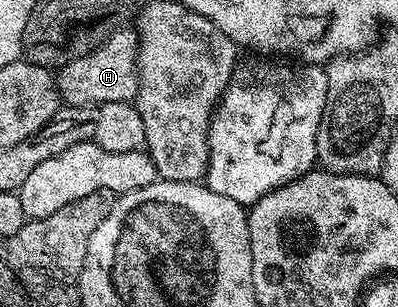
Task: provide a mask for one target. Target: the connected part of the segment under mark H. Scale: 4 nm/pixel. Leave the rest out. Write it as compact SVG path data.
M125 25L105 39L86 57L78 57L59 68L56 87L60 98L69 108L92 109L101 103L122 101L131 103L138 89L138 49L140 37L131 26Z

